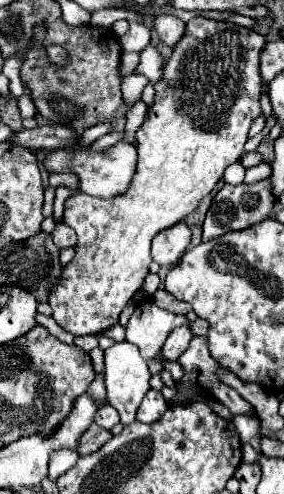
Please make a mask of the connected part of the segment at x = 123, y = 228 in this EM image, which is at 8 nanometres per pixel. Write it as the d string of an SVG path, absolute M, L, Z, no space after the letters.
M194 16L188 22L184 38L174 46L172 58L164 66L164 78L154 86L154 106L148 120L136 132L138 170L124 194L104 200L74 192L64 204L64 222L78 234L76 256L64 266L60 284L52 290L48 304L52 306L52 318L70 334L102 334L106 328L118 322L122 308L140 290L148 266L152 262L150 242L152 238L172 224L184 220L200 200L214 190L224 170L242 158L244 144L252 122L262 114L262 72L260 52L266 46L266 38L254 30L240 28L230 22L220 22L204 16Z

